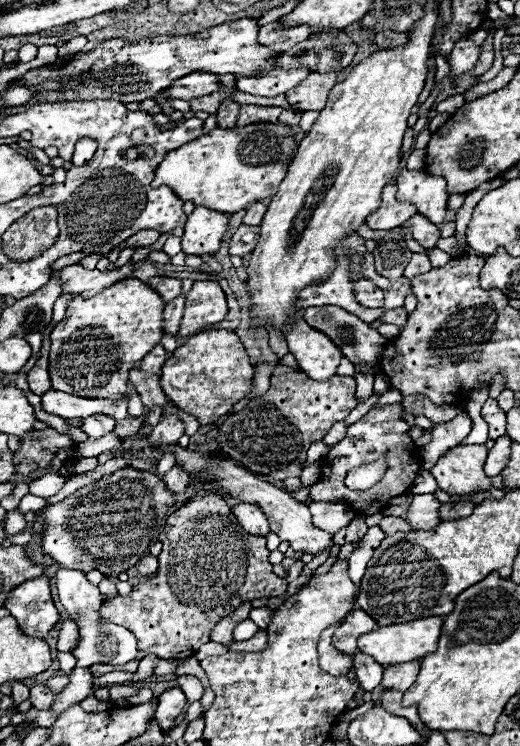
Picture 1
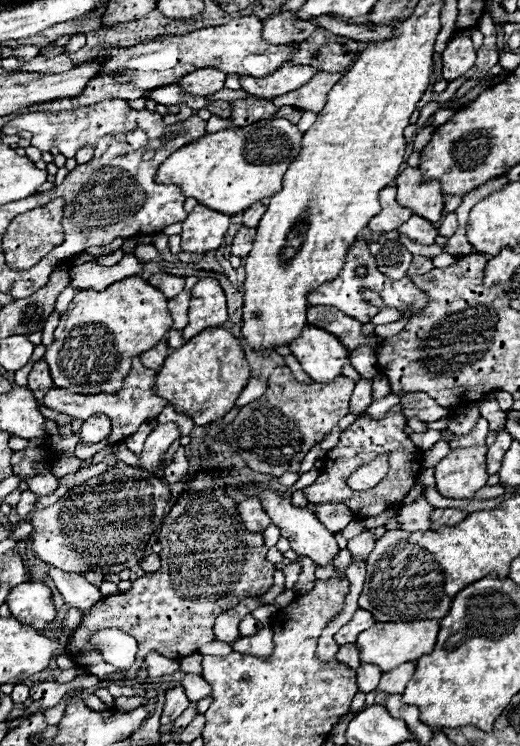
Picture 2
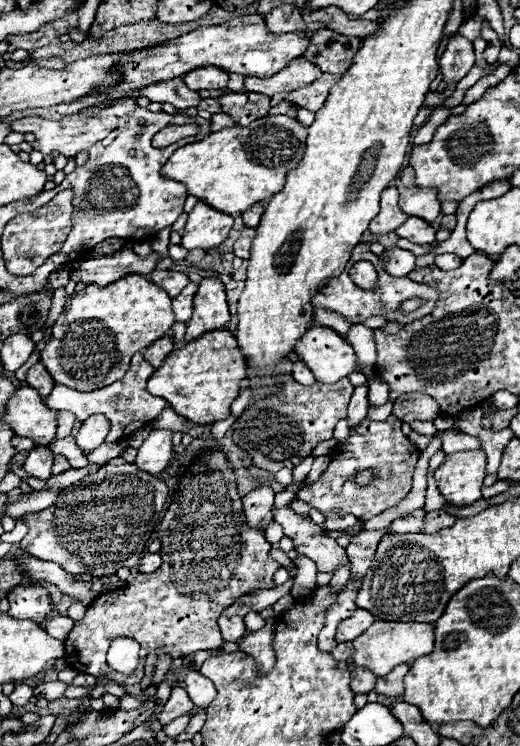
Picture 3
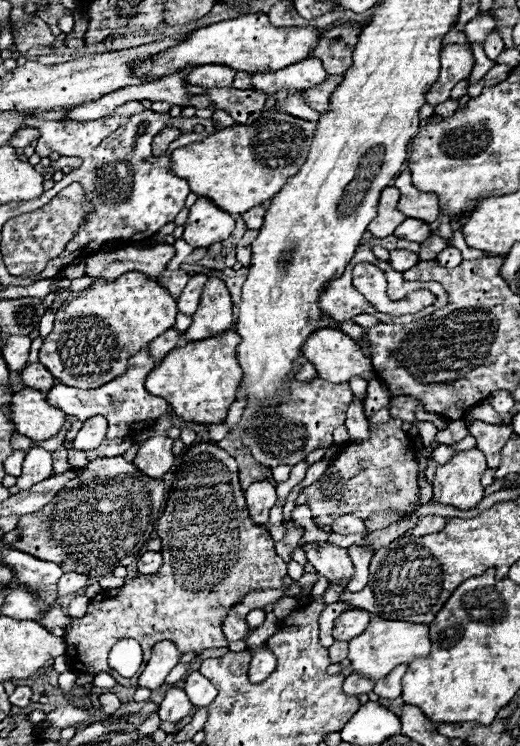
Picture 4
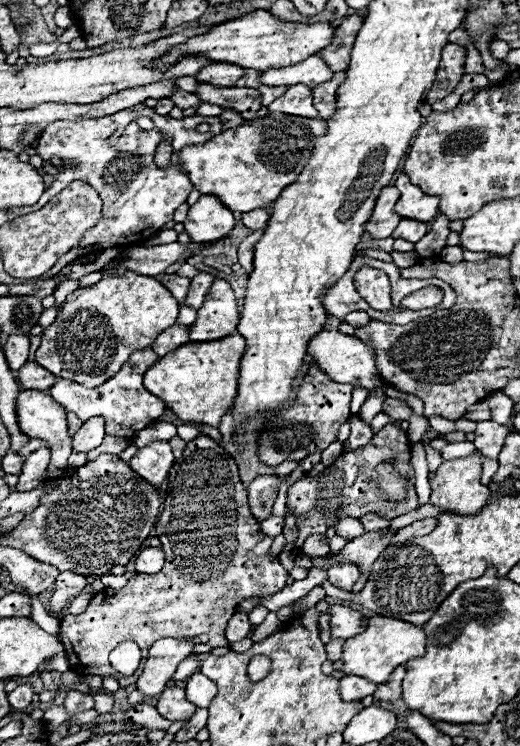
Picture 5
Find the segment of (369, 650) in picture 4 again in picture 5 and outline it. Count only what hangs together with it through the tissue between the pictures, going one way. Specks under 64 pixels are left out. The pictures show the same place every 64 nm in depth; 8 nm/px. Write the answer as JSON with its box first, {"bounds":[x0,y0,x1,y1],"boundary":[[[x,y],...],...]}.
{"bounds":[342,616,426,684],"boundary":[[[374,616],[368,628],[344,642],[342,652],[342,672],[362,676],[374,684],[384,684],[396,666],[408,662],[410,658],[424,656],[426,652],[426,636],[420,626],[412,626],[402,620],[392,620],[386,616]]]}

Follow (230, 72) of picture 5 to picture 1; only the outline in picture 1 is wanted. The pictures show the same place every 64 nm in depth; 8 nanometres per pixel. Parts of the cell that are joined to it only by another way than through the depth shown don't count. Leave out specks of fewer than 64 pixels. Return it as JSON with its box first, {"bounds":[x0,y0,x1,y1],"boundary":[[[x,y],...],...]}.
{"bounds":[168,72,222,100],"boundary":[[[190,72],[188,76],[182,76],[168,88],[170,98],[180,98],[180,100],[192,100],[200,96],[210,96],[222,88],[220,76],[212,72]]]}

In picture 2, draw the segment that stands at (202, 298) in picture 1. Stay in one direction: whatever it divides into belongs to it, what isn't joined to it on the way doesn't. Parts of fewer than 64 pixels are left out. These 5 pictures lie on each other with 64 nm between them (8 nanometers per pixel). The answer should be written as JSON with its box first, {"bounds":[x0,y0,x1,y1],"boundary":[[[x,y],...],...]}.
{"bounds":[184,278,228,340],"boundary":[[[202,278],[192,288],[192,300],[190,300],[190,314],[188,314],[188,326],[184,328],[184,338],[190,340],[192,336],[222,326],[228,320],[226,312],[226,296],[220,288],[220,282],[214,278]]]}

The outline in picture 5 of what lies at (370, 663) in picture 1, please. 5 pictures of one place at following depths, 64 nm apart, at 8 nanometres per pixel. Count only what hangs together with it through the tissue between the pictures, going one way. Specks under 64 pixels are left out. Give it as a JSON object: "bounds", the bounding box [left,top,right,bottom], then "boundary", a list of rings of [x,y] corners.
{"bounds":[338,676,376,702],"boundary":[[[342,676],[338,682],[338,694],[344,702],[362,700],[364,696],[372,696],[376,690],[376,684],[368,680],[360,680],[360,676]]]}

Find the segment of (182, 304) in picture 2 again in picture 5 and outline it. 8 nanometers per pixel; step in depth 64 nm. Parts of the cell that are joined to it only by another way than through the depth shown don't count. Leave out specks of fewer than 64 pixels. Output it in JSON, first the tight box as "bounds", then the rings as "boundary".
{"bounds":[184,272,214,310],"boundary":[[[200,272],[200,274],[192,280],[192,284],[190,284],[188,300],[186,300],[184,304],[186,304],[186,306],[192,306],[192,308],[196,308],[196,310],[198,310],[198,308],[202,306],[204,298],[206,298],[206,294],[208,294],[208,290],[210,290],[212,282],[214,282],[214,276],[212,276],[212,274]]]}

